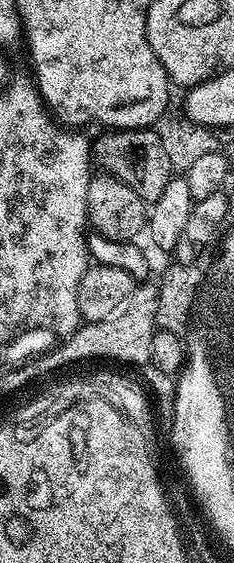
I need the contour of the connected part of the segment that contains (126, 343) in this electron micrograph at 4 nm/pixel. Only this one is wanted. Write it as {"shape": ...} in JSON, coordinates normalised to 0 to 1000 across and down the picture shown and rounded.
{"shape":[[[615,504],[611,513],[577,515],[543,526],[462,567],[423,574],[350,575],[325,588],[256,607],[261,627],[239,627],[231,618],[205,623],[226,629],[188,629],[188,648],[239,648],[252,659],[286,648],[312,648],[325,641],[380,641],[393,634],[453,634],[466,641],[538,641],[551,648],[603,652],[637,641],[645,631],[645,602],[671,590],[667,545],[679,540],[675,508],[667,504]]]}

